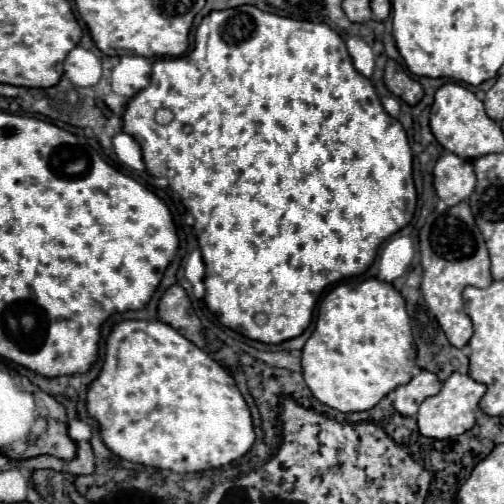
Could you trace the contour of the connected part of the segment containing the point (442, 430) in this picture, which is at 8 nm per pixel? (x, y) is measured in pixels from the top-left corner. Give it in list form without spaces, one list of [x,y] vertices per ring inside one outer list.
[[[453,372],[453,376],[449,376],[443,382],[443,388],[439,394],[429,396],[419,412],[417,412],[417,424],[419,424],[419,432],[423,436],[429,438],[437,438],[437,440],[447,440],[447,438],[455,438],[463,432],[467,432],[469,428],[473,428],[475,424],[475,410],[479,408],[479,400],[483,398],[483,394],[487,392],[485,384],[475,382],[471,376],[467,374],[459,374]]]

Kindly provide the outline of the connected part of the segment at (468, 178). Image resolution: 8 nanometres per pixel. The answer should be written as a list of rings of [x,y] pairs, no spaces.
[[[447,152],[443,154],[433,170],[435,176],[435,190],[437,196],[447,204],[459,204],[461,200],[469,198],[471,192],[475,190],[475,172],[473,164]]]

